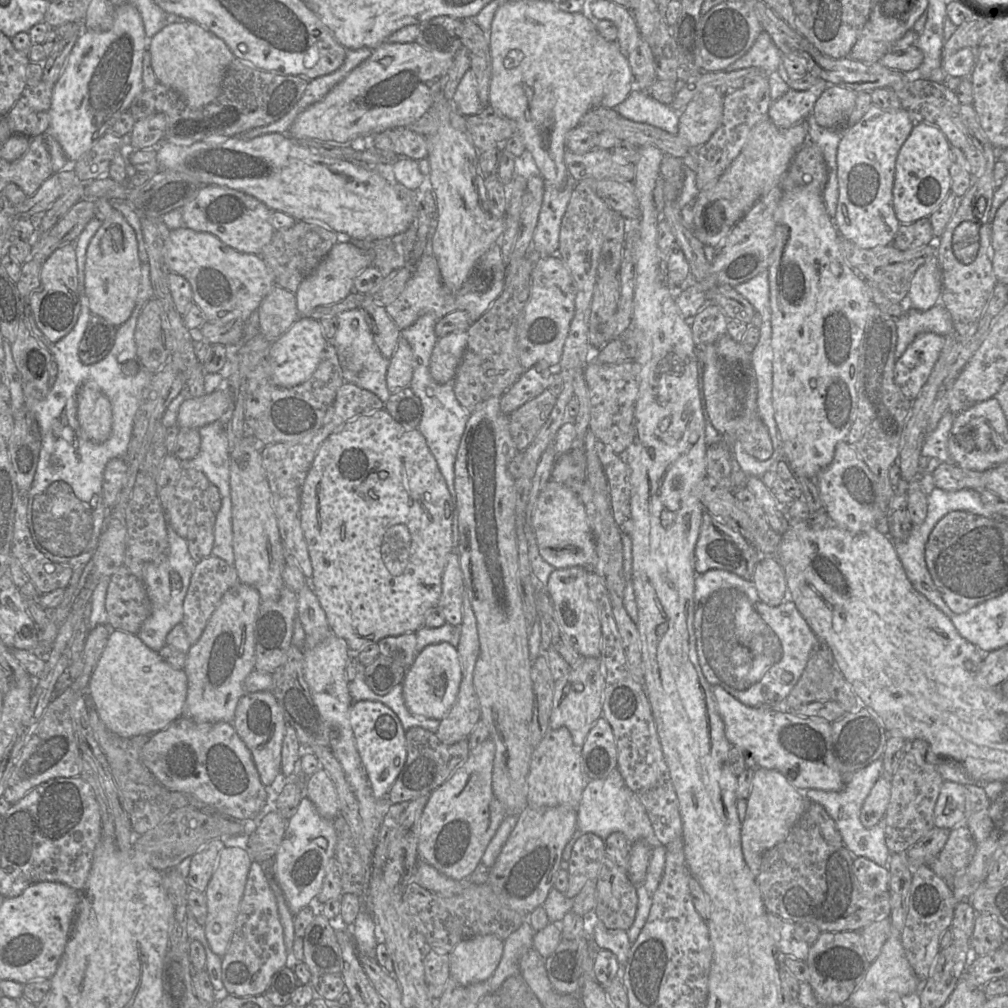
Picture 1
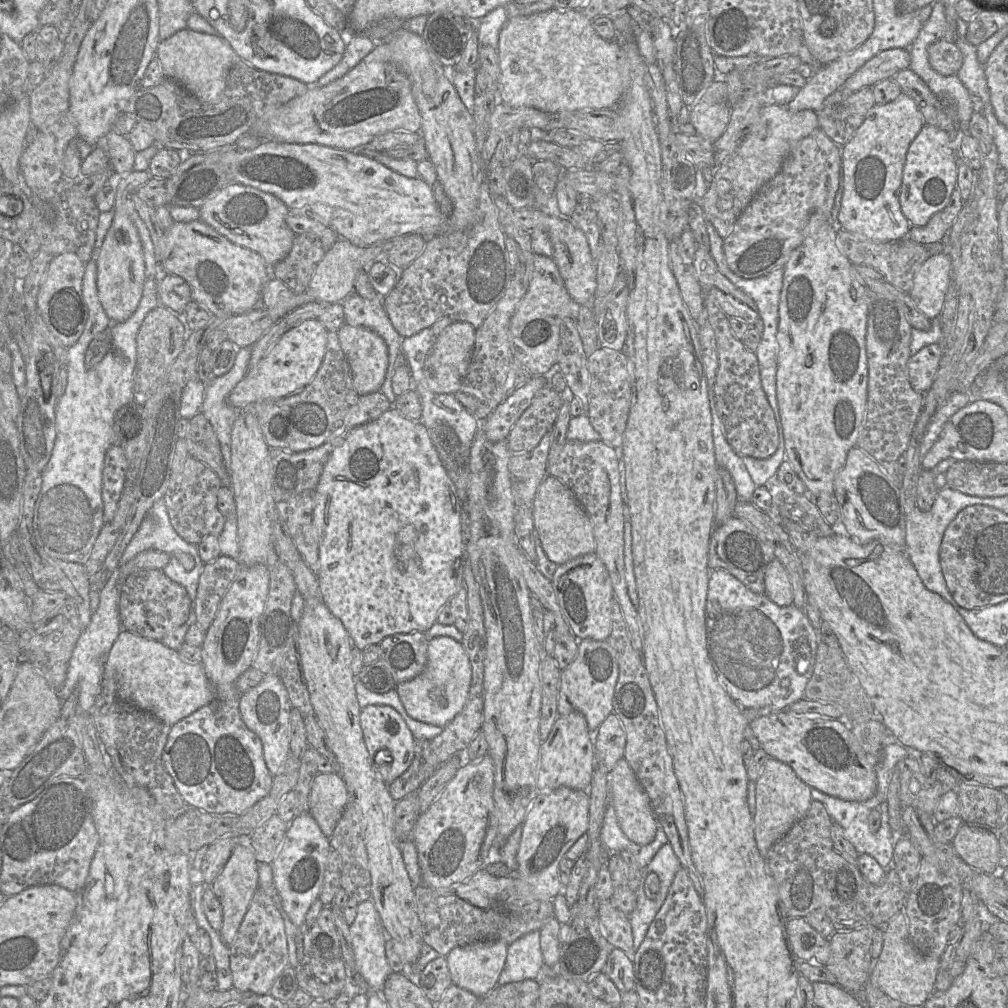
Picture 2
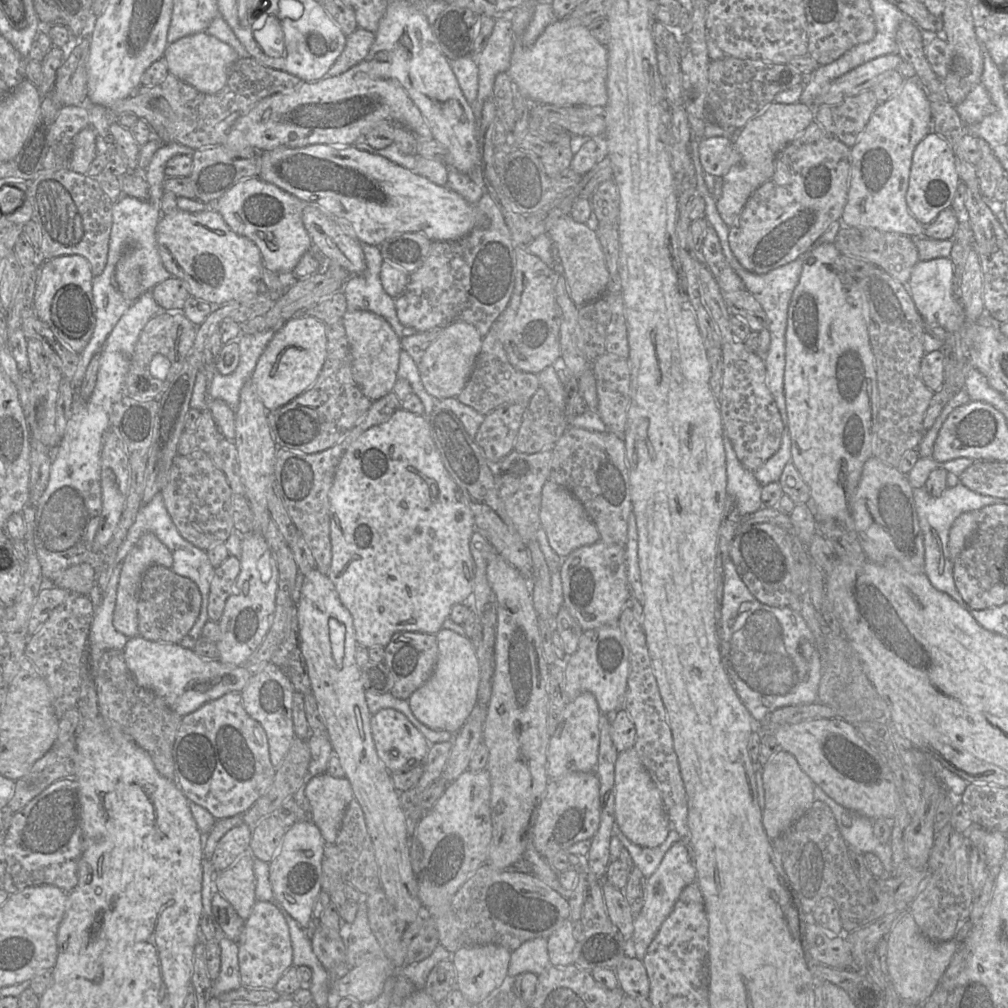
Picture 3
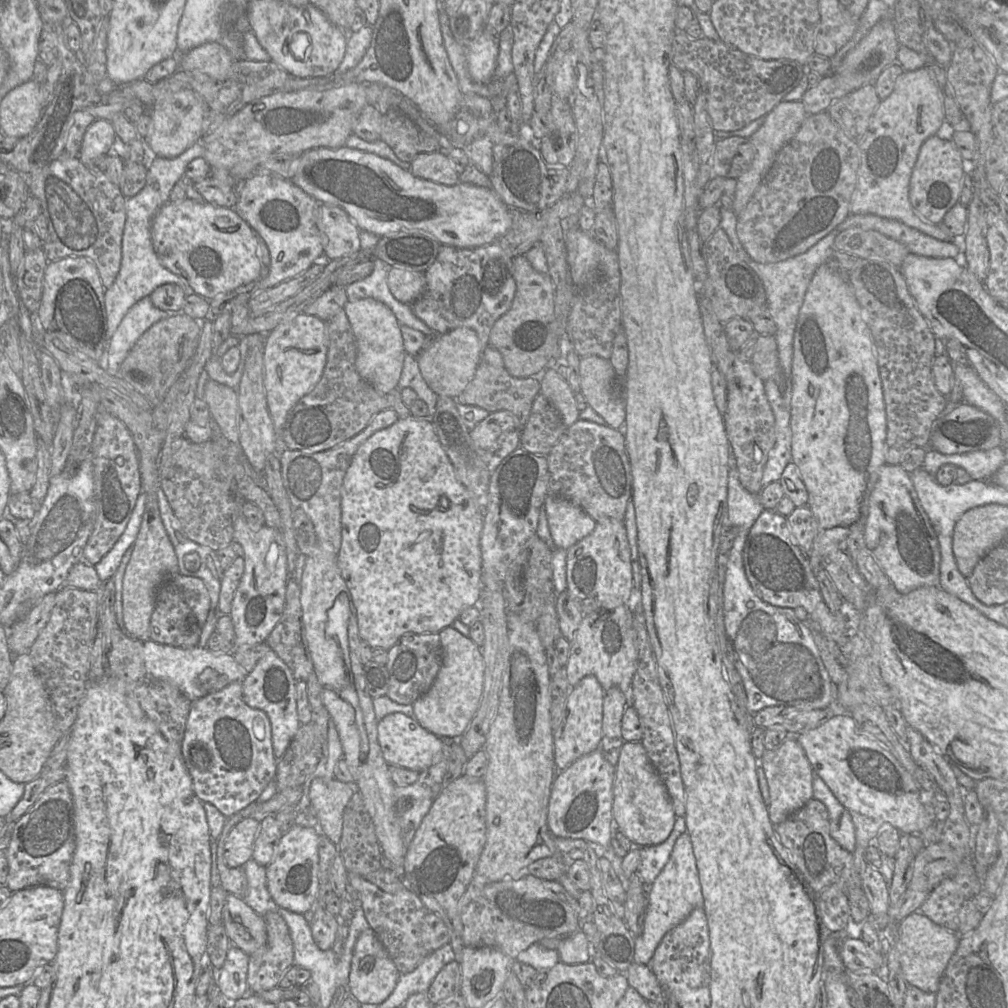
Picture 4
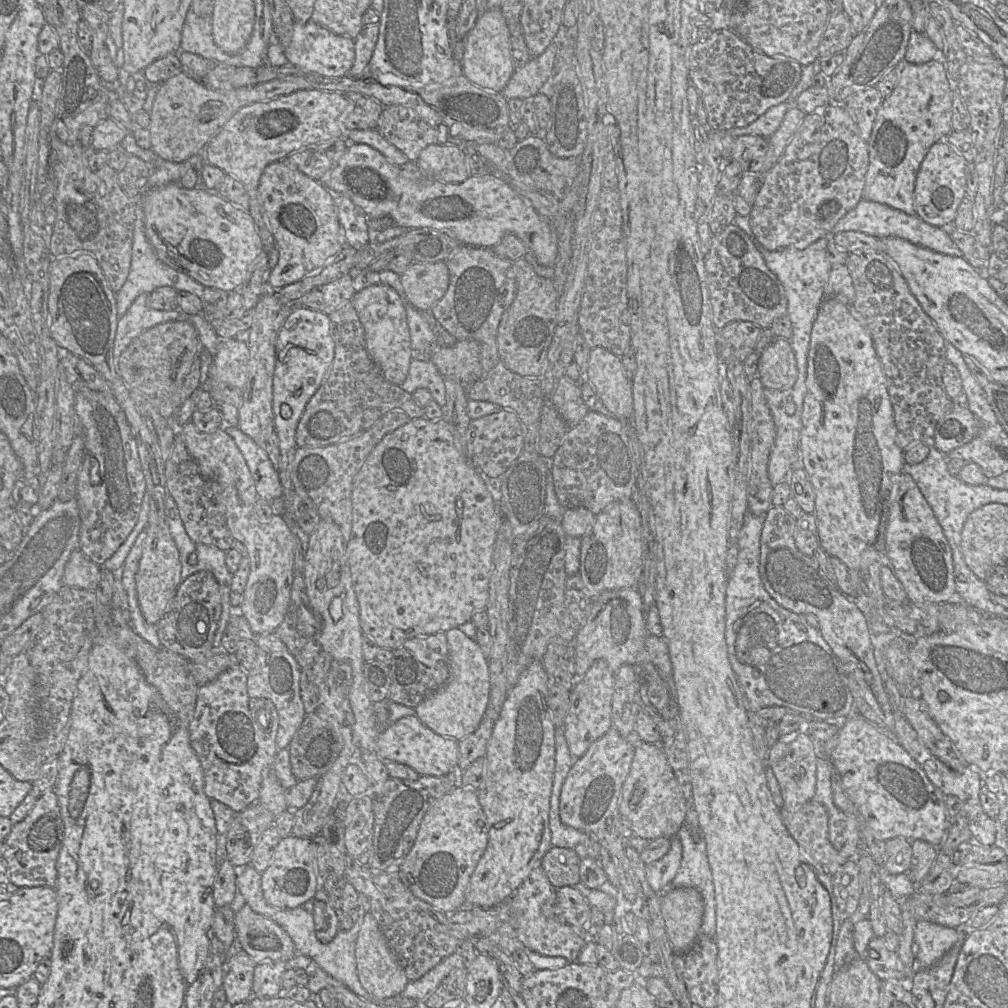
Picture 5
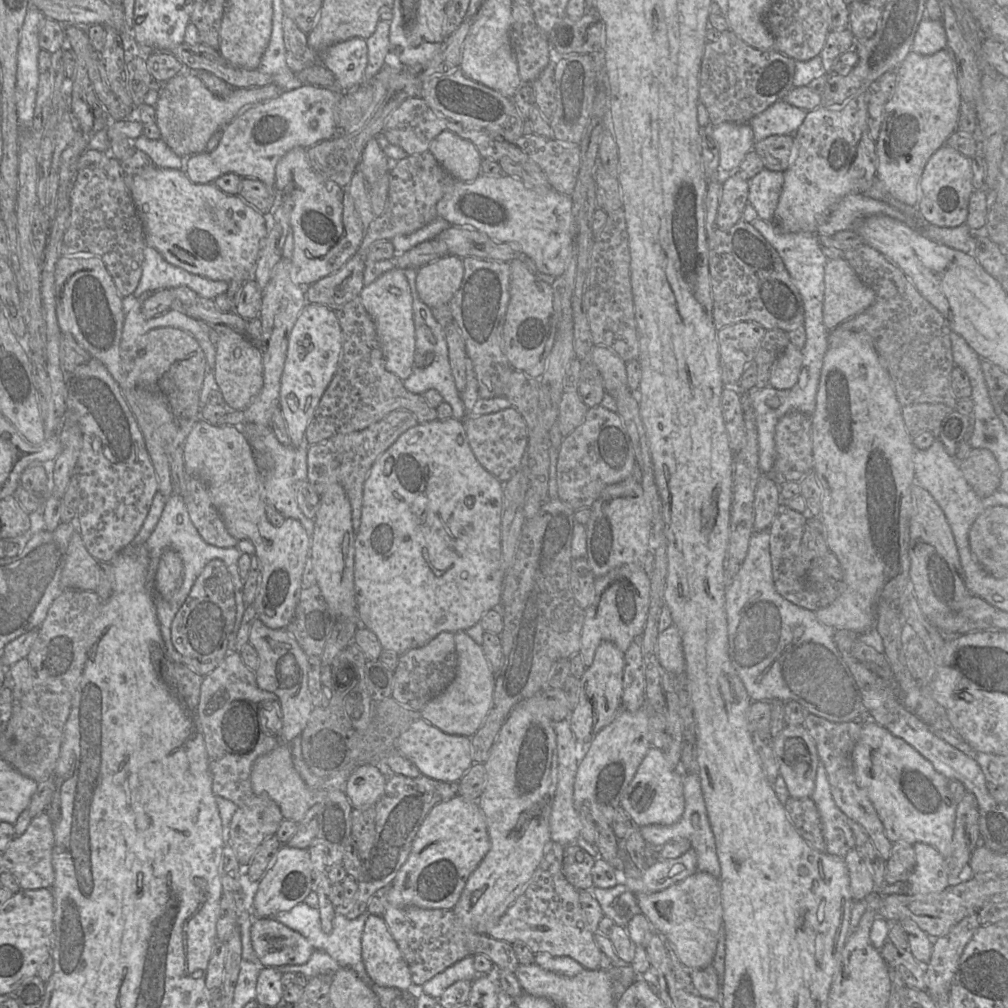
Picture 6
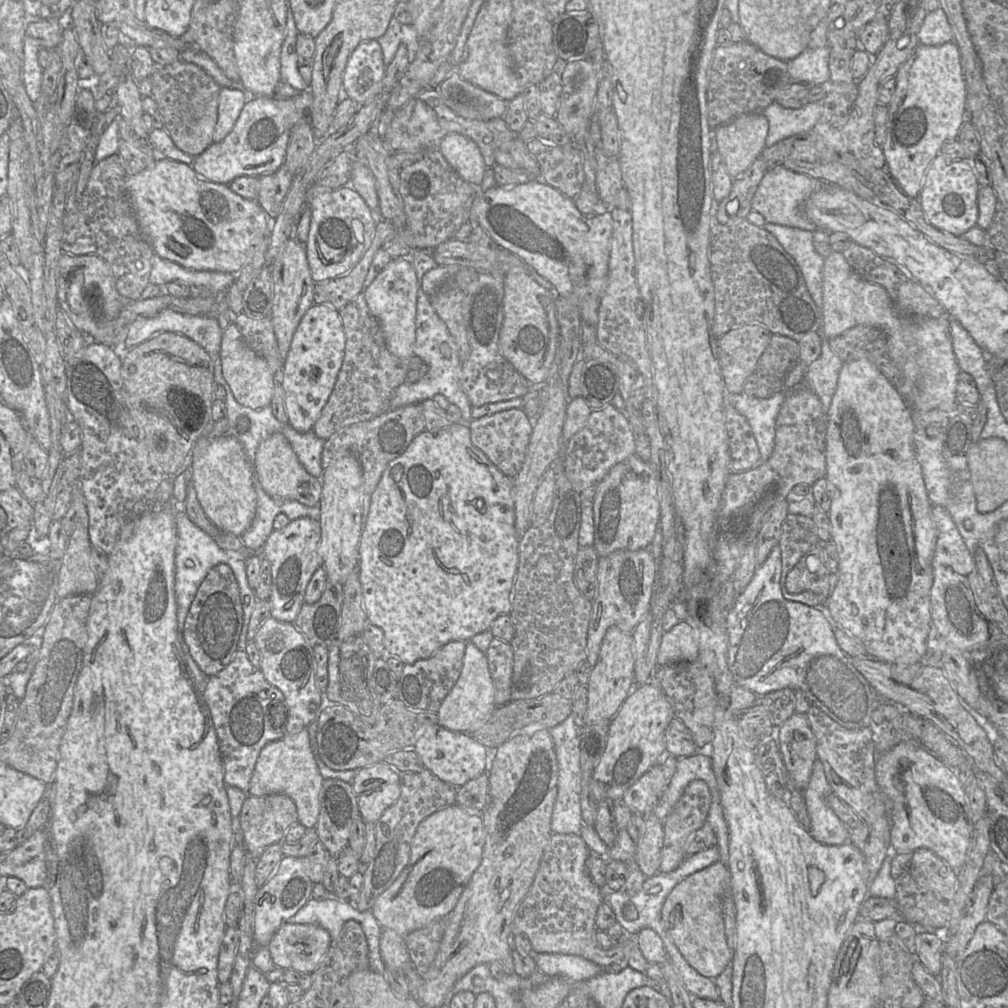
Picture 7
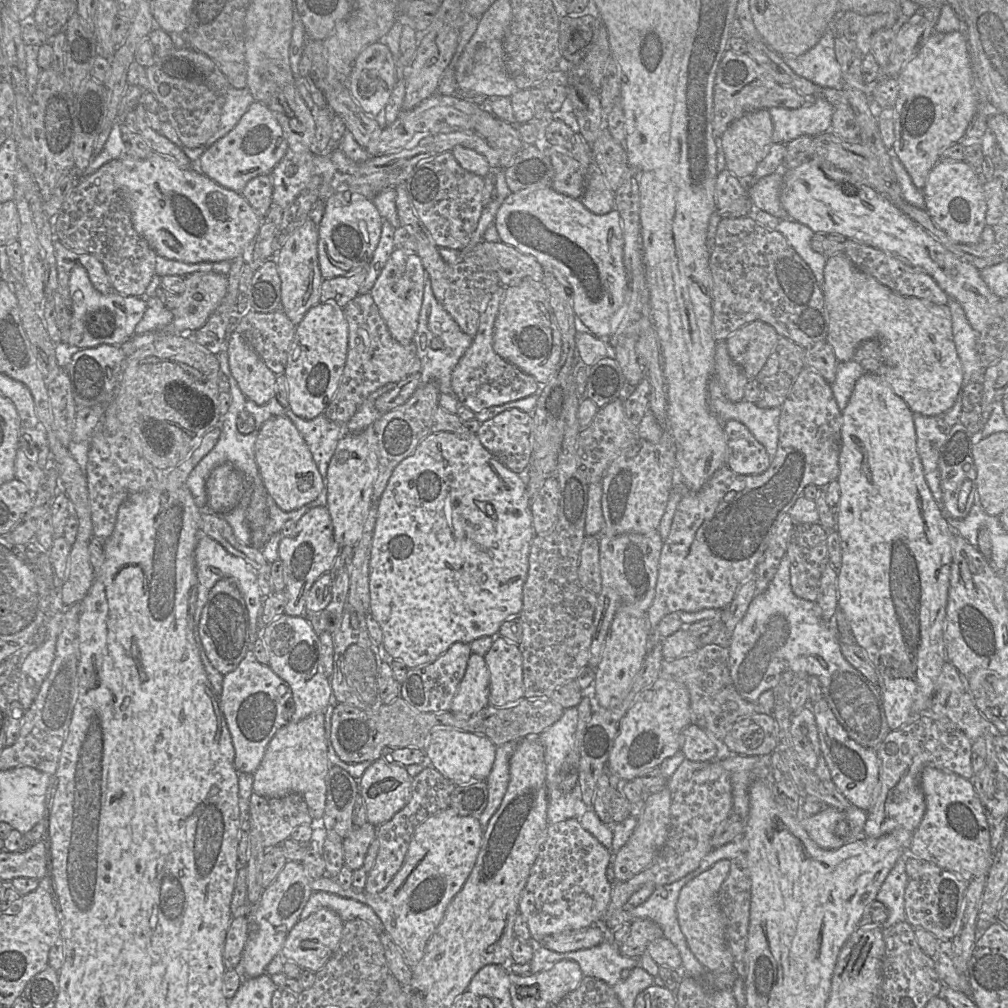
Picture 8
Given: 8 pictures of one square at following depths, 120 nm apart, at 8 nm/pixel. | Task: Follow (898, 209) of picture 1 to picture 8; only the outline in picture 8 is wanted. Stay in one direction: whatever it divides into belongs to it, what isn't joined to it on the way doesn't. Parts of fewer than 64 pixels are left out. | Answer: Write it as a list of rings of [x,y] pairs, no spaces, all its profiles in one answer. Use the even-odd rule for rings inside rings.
[[[938,161],[931,169],[922,192],[925,209],[934,224],[957,243],[976,244],[986,226],[987,204],[982,181],[966,161]]]

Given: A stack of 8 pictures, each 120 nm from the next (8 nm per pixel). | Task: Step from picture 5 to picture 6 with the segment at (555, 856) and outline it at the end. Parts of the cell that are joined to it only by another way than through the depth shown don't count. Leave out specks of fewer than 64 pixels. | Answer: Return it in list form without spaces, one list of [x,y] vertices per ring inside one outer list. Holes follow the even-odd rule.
[[[576,844],[564,847],[562,873],[577,890],[588,890],[593,886],[592,868],[595,859]]]

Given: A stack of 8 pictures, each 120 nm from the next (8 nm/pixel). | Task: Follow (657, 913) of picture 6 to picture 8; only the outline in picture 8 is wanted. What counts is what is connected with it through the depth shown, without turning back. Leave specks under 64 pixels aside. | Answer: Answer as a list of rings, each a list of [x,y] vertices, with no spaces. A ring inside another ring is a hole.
[[[722,859],[688,882],[680,891],[676,910],[680,929],[697,960],[710,973],[734,971],[733,956],[725,938],[718,893],[730,871],[730,860]]]

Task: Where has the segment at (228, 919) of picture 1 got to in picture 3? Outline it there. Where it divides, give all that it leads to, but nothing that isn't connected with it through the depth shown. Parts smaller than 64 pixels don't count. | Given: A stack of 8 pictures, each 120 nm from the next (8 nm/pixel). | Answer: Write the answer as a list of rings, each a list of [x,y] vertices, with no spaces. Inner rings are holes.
[[[251,852],[246,853],[232,866],[215,874],[215,892],[220,893],[244,920],[256,902],[254,859]]]

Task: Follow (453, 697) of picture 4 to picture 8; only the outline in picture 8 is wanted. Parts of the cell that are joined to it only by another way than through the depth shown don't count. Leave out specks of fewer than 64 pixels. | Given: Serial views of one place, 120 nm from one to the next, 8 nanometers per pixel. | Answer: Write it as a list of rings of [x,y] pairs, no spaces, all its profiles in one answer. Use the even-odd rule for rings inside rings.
[[[472,653],[450,712],[473,715],[489,705],[490,674],[483,656]]]

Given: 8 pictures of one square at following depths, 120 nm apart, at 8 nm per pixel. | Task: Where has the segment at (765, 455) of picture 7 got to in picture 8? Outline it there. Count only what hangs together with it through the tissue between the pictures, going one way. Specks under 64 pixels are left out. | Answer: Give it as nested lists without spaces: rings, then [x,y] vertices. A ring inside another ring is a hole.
[[[717,377],[708,384],[708,405],[710,411],[723,423],[736,420],[744,424],[753,436],[765,447],[769,457],[776,455],[779,443],[779,422],[781,408],[759,408],[755,403],[742,400],[728,400]]]

